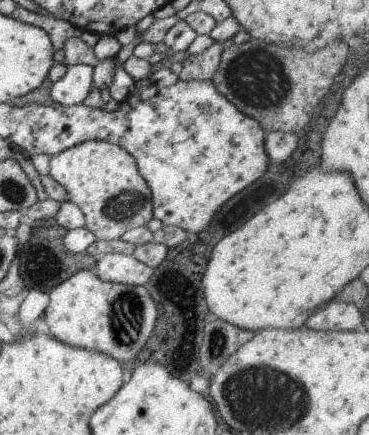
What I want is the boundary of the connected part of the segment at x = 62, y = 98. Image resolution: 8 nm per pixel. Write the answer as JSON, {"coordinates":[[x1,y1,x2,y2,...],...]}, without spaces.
{"coordinates":[[79,63,66,67,66,73,49,87,52,100,61,105,83,105,83,100,91,88,91,74,93,67]]}

